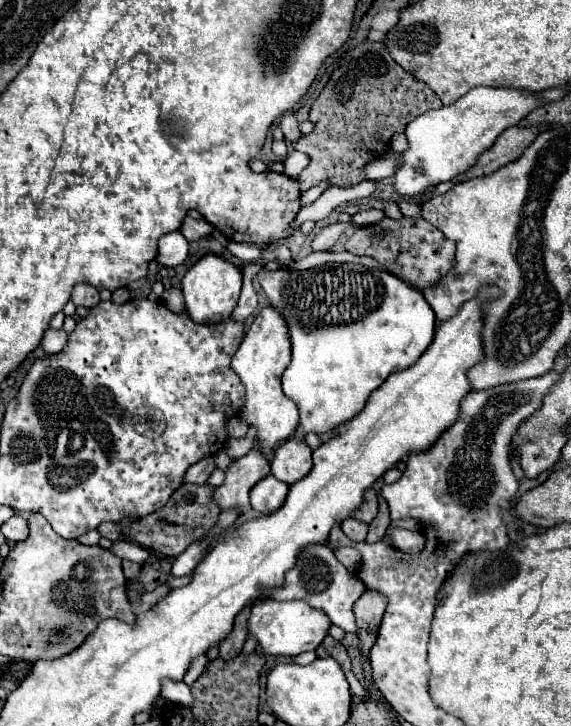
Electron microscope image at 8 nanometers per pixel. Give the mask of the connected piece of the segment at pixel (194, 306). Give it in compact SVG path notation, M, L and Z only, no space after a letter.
M204 255L188 273L182 277L182 293L186 301L186 311L198 323L220 323L228 319L238 303L242 289L242 271L238 265L218 257L218 255Z

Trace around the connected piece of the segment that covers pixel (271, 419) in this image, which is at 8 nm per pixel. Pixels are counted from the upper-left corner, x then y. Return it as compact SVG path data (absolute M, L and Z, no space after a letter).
M268 305L256 315L240 349L232 357L232 369L240 375L246 387L246 405L240 417L250 427L258 429L256 433L258 447L266 457L270 457L278 443L286 441L298 425L298 407L290 399L286 399L280 381L284 369L290 363L290 353L292 345L288 339L288 325L284 323L284 315L280 315L280 311Z

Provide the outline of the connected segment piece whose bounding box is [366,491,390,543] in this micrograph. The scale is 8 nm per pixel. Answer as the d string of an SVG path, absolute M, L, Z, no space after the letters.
M378 491L378 505L380 505L380 507L378 507L378 515L376 515L376 519L370 523L370 531L368 531L368 537L366 537L368 543L372 543L372 541L380 541L382 535L386 533L388 523L390 523L388 505L386 505L384 497L380 495L380 491Z

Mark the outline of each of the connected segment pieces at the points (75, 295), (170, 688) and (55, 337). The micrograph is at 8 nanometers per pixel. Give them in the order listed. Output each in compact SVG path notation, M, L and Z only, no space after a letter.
M80 283L72 291L72 301L82 307L96 307L100 303L100 291L88 283Z
M164 679L164 687L162 687L162 697L174 701L174 703L182 703L182 705L192 705L192 693L190 687L182 681L182 683L172 683L172 679Z
M46 329L46 333L44 333L44 337L42 337L42 349L44 349L44 353L46 355L54 355L54 353L58 353L58 351L62 351L64 349L64 345L66 345L66 333L60 329L60 331L56 331L56 329Z

